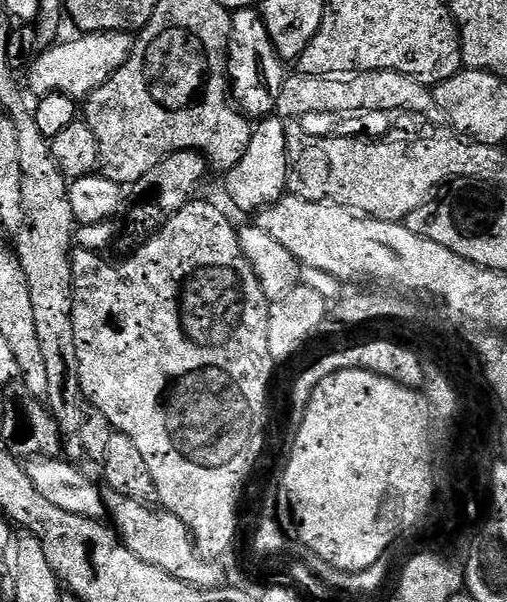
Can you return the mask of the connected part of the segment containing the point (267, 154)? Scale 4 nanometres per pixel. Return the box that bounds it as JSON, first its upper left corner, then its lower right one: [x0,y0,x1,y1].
[225,115,288,214]

